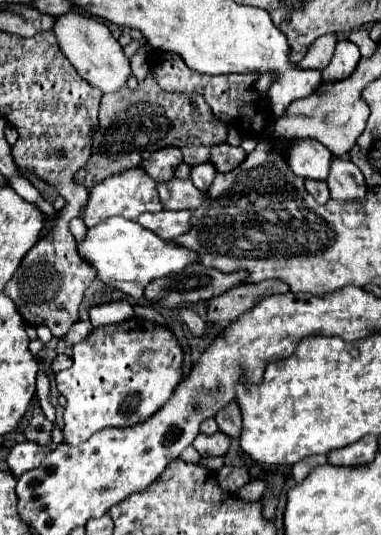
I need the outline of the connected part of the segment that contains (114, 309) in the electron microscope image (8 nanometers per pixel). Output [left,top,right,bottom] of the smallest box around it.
[90,300,134,326]

